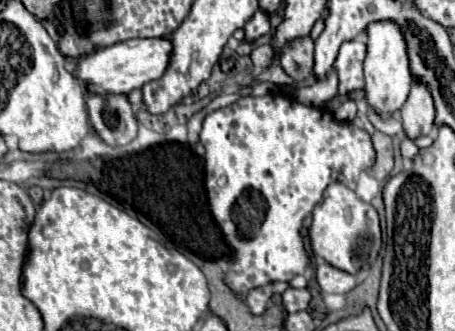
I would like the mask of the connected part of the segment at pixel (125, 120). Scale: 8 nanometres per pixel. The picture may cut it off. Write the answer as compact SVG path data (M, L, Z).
M86 91L86 105L92 127L104 143L126 145L136 137L138 121L128 95L88 95Z

